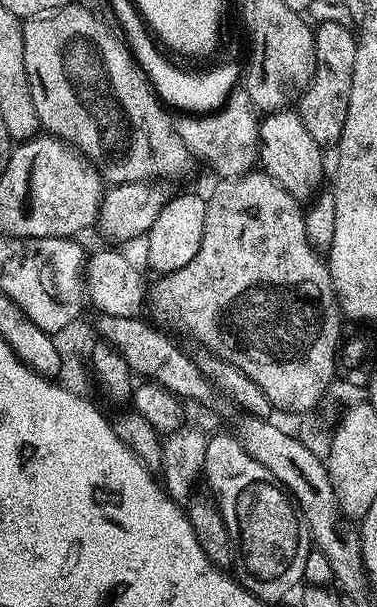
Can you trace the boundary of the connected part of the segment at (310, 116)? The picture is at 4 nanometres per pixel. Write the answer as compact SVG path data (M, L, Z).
M328 21L317 24L314 33L314 76L299 97L296 110L300 121L304 121L304 129L308 129L312 141L316 141L323 149L333 148L340 141L340 133L344 133L344 117L348 117L348 96L352 94L352 65L356 65L356 45L358 40L353 30L349 31L346 23Z

